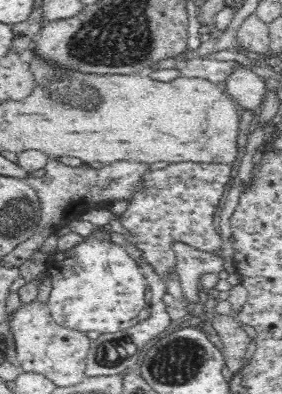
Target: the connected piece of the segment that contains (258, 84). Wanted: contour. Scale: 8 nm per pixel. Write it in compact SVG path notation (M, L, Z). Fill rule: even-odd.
M238 63L232 74L220 84L224 92L230 95L238 106L258 113L265 100L266 90L263 79L251 69Z

